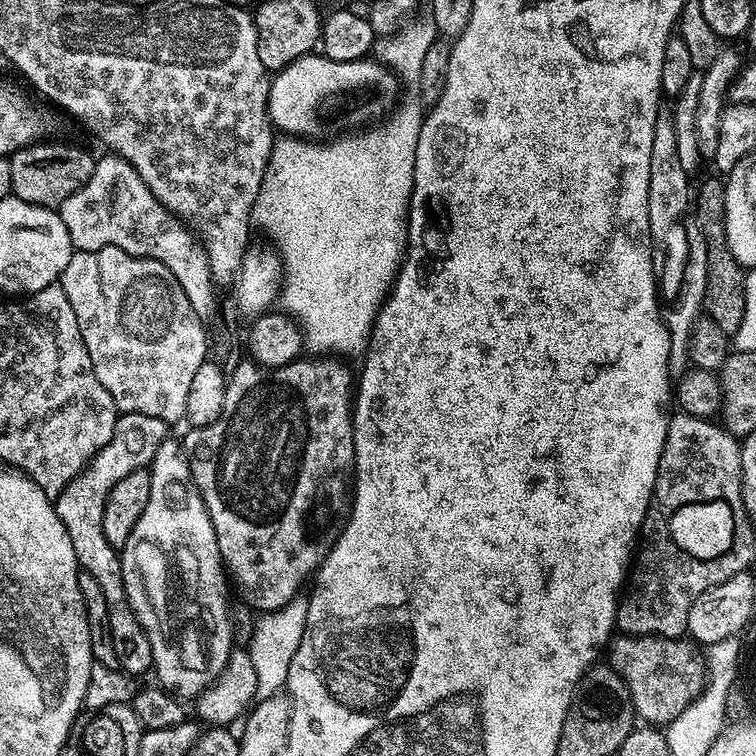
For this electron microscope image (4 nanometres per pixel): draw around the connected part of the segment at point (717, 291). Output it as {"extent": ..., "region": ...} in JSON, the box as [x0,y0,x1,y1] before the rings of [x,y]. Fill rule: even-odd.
{"extent":[694,180,746,337],"region":[[[704,180],[700,190],[694,194],[694,223],[706,238],[706,298],[704,312],[720,330],[735,337],[742,318],[746,318],[746,269],[737,262],[726,238],[726,190],[725,181]]]}

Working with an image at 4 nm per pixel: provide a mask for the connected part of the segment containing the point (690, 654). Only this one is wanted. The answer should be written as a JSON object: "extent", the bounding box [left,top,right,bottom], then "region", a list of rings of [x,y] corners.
{"extent":[611,634,705,726],"region":[[[620,634],[611,641],[612,669],[626,682],[626,690],[630,690],[632,705],[641,721],[652,726],[666,726],[700,693],[704,684],[705,661],[695,650],[684,638],[671,640],[665,636]]]}

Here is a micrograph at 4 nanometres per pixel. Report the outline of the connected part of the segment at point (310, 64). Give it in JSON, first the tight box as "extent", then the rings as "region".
{"extent":[268,54,402,142],"region":[[[309,54],[275,73],[268,86],[268,118],[273,129],[281,128],[281,133],[302,141],[328,142],[391,117],[402,80],[387,64],[372,59],[334,62],[323,54]]]}

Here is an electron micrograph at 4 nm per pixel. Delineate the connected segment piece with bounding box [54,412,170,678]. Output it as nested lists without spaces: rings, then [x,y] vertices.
[[[120,412],[116,417],[114,434],[102,450],[89,460],[88,465],[61,490],[55,497],[56,513],[66,526],[66,534],[70,534],[70,542],[74,546],[76,562],[80,571],[90,574],[102,586],[102,594],[106,594],[106,606],[110,618],[110,638],[114,638],[114,650],[118,657],[118,669],[129,677],[137,678],[143,672],[151,673],[152,647],[146,630],[142,630],[142,622],[134,614],[124,589],[122,578],[122,562],[117,548],[106,542],[106,534],[102,531],[102,514],[106,510],[106,498],[110,498],[110,490],[139,468],[148,468],[154,454],[162,441],[169,439],[170,428],[162,418],[154,418],[150,414],[134,414]]]

